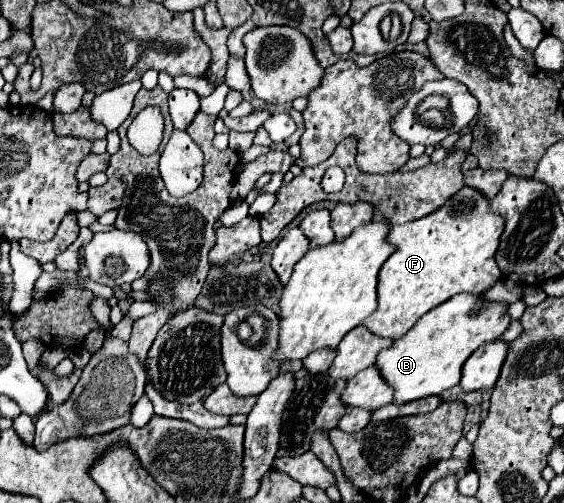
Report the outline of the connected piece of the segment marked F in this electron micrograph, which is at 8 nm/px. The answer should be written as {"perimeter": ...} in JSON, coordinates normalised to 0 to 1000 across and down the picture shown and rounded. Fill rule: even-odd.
{"perimeter":[[[823,368],[816,384],[791,396],[791,404],[762,423],[759,431],[745,431],[738,439],[699,447],[691,459],[691,483],[702,487],[699,507],[677,527],[670,547],[670,614],[645,638],[645,646],[674,670],[709,674],[755,618],[777,610],[794,598],[809,583],[858,583],[865,579],[887,551],[887,535],[879,527],[879,495],[887,487],[887,467],[894,463],[894,431],[869,416],[869,396],[855,388],[848,376]]]}

